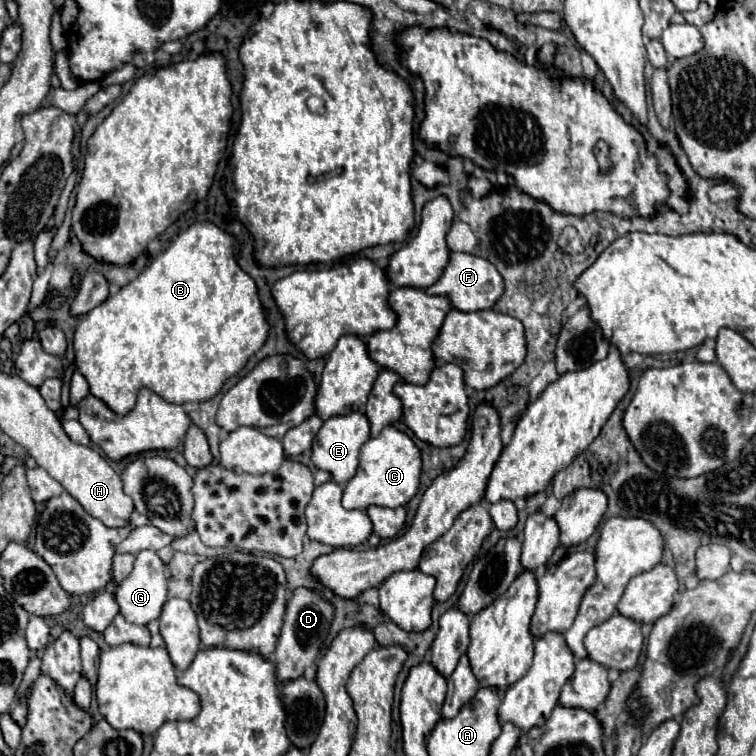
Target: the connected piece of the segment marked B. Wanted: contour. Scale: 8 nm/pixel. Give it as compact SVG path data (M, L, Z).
M205 220L205 222L195 222L193 226L189 226L185 232L181 232L173 242L171 246L159 254L133 282L129 282L127 286L119 288L117 294L111 294L103 304L99 304L97 308L93 308L91 312L87 312L83 316L83 320L79 322L77 330L75 330L75 340L73 340L73 346L75 346L75 362L77 362L77 370L85 376L85 380L89 382L89 390L93 396L97 396L99 400L103 400L113 412L117 414L125 414L129 412L133 406L135 406L135 398L137 398L137 392L139 388L147 386L149 390L153 390L157 396L161 396L163 400L167 402L173 402L173 404L185 404L185 402L201 402L201 400L209 400L213 398L223 382L227 378L231 378L233 374L237 374L245 362L249 360L251 354L255 354L267 340L269 336L269 322L265 318L265 308L261 304L261 298L259 298L259 292L257 292L257 284L255 280L237 264L235 260L235 246L237 246L237 238L225 230L221 230L219 226L215 226L213 222Z

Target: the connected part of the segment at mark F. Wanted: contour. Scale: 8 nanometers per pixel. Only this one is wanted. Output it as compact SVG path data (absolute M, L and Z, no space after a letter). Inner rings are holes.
M453 252L449 266L445 268L443 276L427 288L429 294L439 294L439 296L449 296L453 302L453 308L461 312L475 312L475 310L489 310L497 304L497 300L503 296L505 282L497 268L489 262L483 260L481 256L465 254L465 252Z

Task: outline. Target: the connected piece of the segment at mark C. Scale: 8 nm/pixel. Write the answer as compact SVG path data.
M385 426L379 436L369 438L363 444L357 474L345 484L343 508L365 510L371 504L387 508L405 506L419 490L421 466L421 452L415 446L415 442L395 426Z

